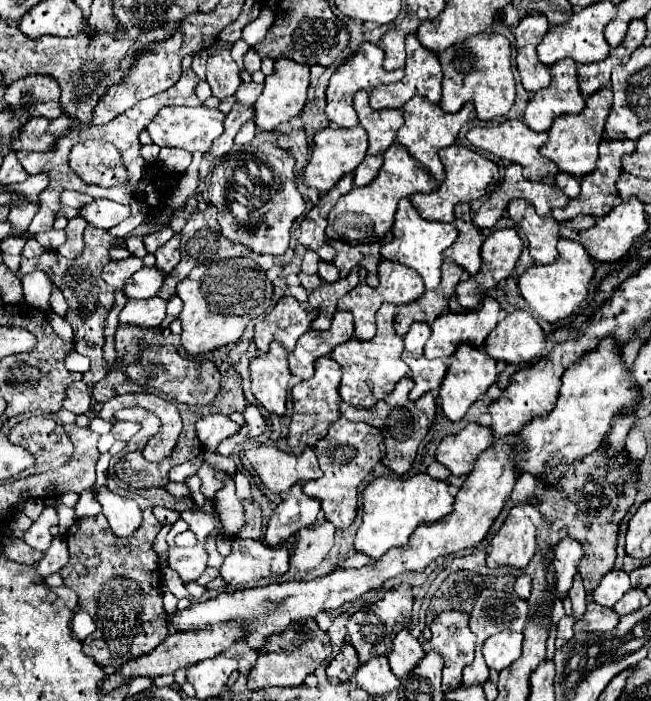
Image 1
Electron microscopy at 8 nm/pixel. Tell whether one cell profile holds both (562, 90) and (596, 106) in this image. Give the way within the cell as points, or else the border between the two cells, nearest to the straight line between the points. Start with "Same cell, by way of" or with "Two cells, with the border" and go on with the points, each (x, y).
Two cells, with the border (548, 132), (549, 129), (552, 127), (553, 121), (557, 117), (566, 114), (581, 114), (581, 111), (583, 111), (583, 109), (585, 108), (586, 98)

